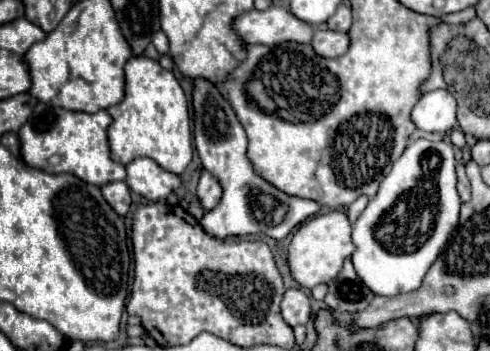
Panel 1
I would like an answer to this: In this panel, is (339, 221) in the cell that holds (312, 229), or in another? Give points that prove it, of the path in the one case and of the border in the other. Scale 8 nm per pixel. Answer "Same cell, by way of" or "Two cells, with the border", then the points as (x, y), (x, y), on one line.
Same cell, by way of (325, 220)

